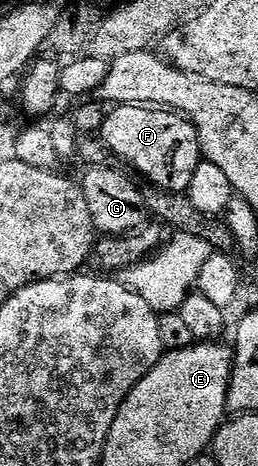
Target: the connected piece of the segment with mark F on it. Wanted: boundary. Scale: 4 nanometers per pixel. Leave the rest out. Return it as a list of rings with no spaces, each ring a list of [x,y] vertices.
[[[117,105],[105,116],[99,136],[118,160],[126,159],[148,182],[163,191],[188,192],[195,169],[203,162],[201,142],[197,130],[184,115],[168,109],[154,109],[149,105]]]

